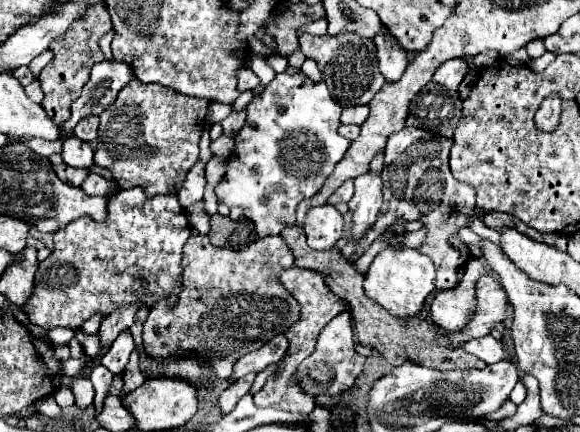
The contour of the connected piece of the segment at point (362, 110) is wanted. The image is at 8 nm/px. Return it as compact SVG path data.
M347 106L341 114L343 124L363 124L369 116L369 106Z

